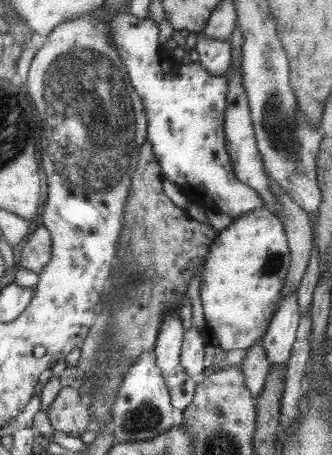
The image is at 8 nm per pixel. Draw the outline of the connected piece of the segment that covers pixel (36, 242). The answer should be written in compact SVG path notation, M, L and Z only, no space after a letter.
M39 225L23 244L19 265L41 273L53 257L52 235L44 225Z

